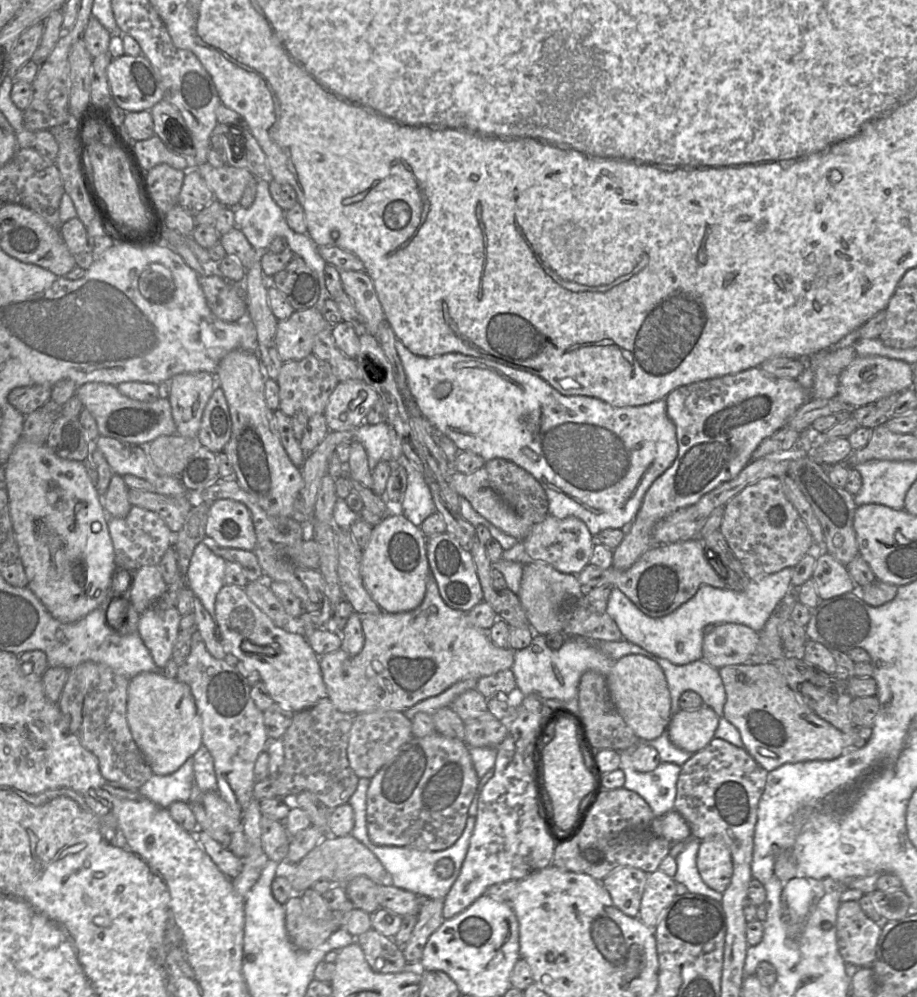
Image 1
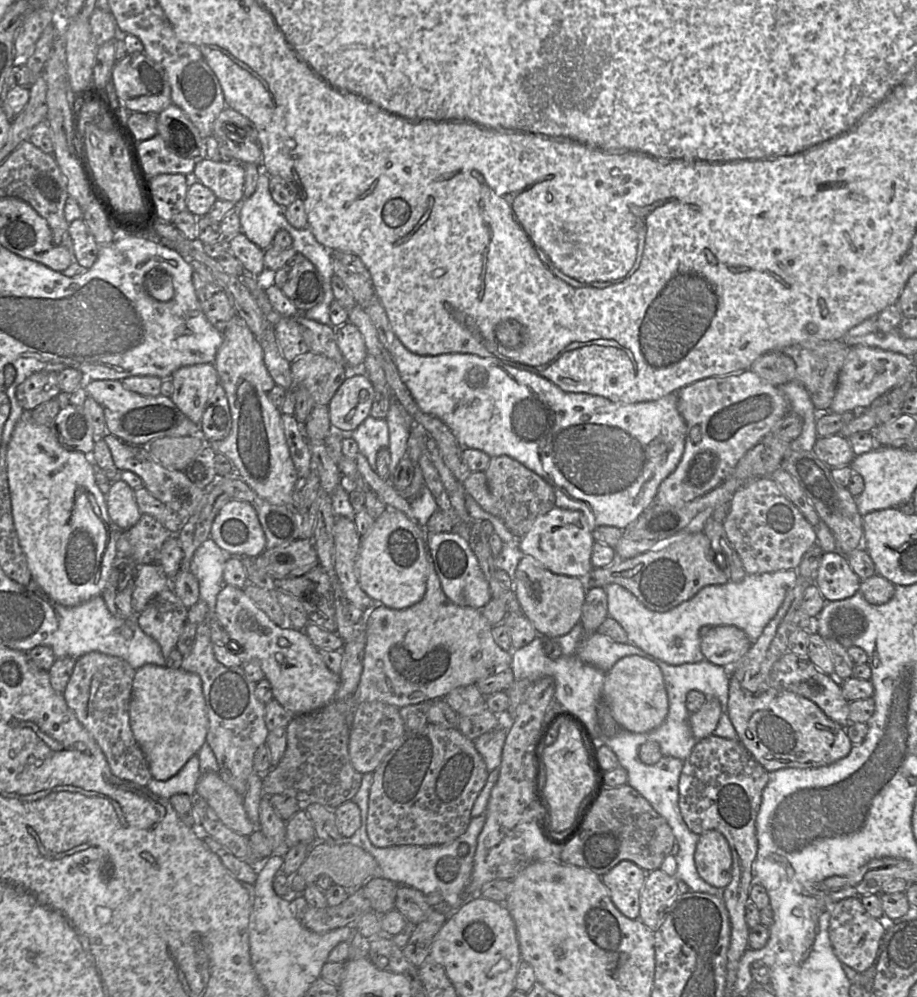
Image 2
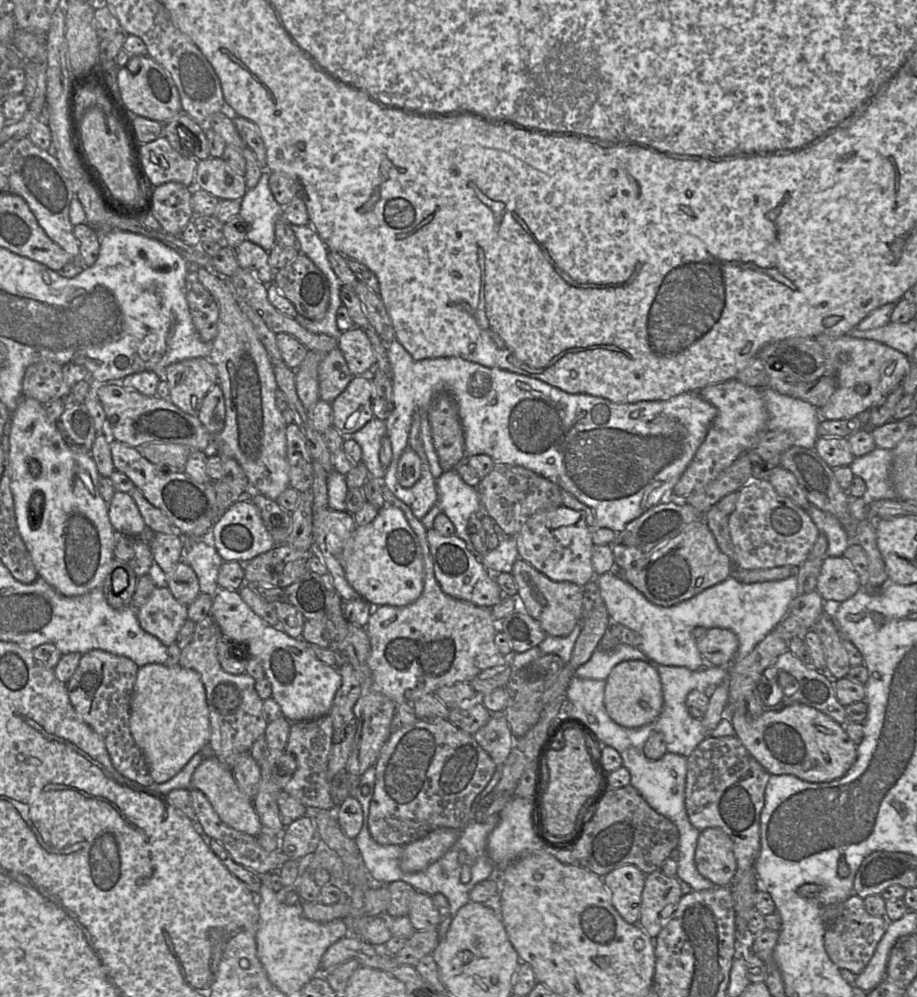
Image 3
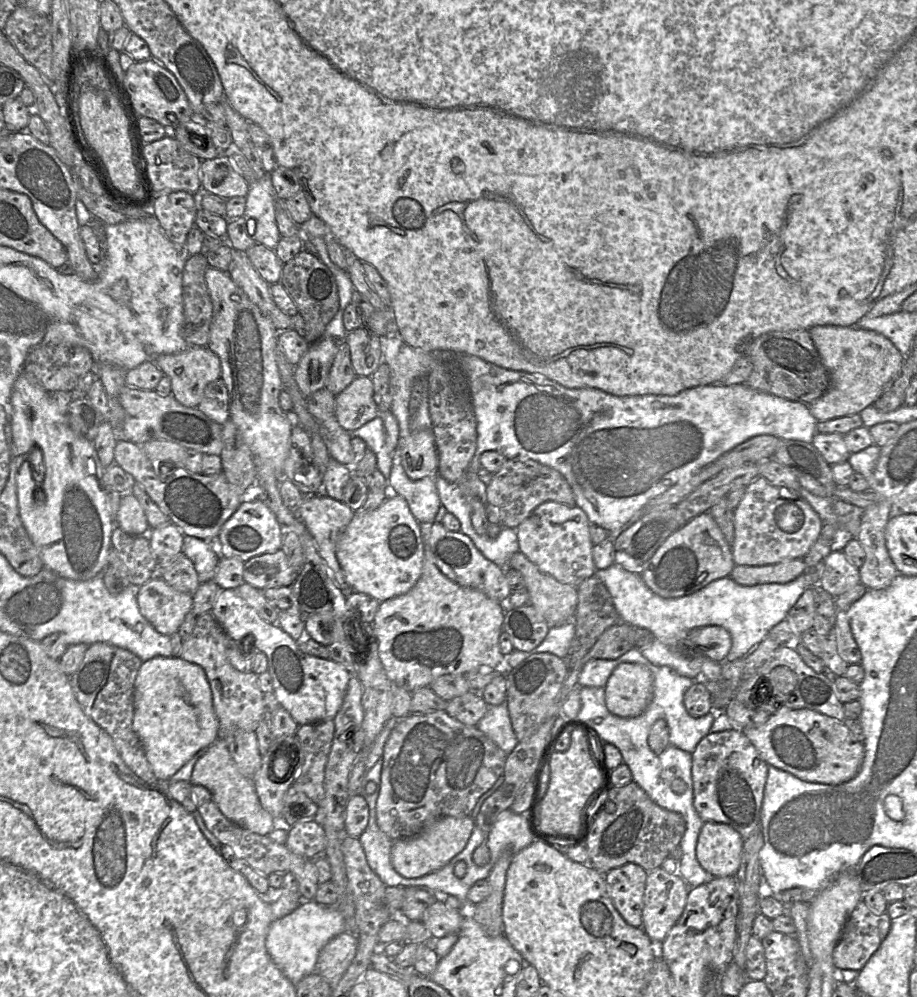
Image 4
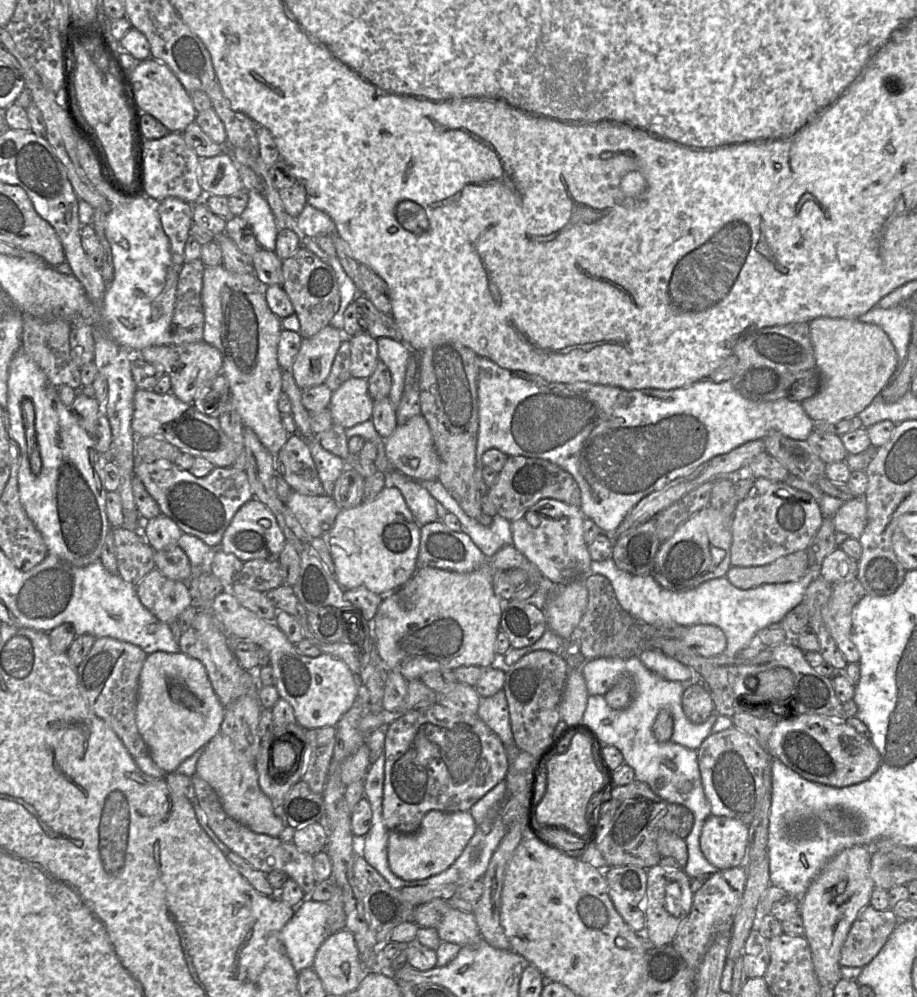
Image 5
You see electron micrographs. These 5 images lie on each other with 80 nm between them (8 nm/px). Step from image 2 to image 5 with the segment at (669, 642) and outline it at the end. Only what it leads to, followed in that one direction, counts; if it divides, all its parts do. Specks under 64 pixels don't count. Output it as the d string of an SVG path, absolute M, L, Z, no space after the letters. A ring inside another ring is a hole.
M612 557L604 561L592 560L590 572L606 576L612 583L621 607L631 615L655 627L698 624L715 625L727 637L727 656L734 657L742 649L755 642L757 633L773 623L781 623L786 614L803 602L810 583L820 575L807 573L796 582L764 584L748 590L735 587L726 576L711 579L686 591L670 591L661 587L652 575L638 576L619 569ZM646 650L639 658L649 670L667 680L682 683L702 682L690 667L659 651Z

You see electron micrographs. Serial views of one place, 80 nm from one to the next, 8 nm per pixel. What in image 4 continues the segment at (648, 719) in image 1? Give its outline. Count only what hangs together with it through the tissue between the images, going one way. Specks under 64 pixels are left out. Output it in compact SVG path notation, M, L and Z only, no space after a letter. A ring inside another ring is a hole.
M621 663L605 685L606 707L618 717L637 717L646 710L653 693L653 674L645 665Z

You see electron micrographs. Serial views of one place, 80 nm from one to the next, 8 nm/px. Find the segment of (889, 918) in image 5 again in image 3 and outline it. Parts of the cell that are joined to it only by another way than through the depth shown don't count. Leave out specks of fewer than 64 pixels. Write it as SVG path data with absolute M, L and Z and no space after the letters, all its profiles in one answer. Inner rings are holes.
M852 895L839 903L838 915L832 924L828 924L824 935L825 949L832 962L839 969L848 969L857 976L865 969L874 955L888 924L885 916L870 915L864 904L864 899Z

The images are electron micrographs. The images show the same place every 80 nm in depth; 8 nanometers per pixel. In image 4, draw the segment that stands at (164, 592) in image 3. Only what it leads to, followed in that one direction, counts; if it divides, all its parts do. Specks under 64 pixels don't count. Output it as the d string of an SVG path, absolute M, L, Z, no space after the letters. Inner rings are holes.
M157 574L138 587L136 594L140 613L168 636L178 631L193 604L192 594L174 589Z

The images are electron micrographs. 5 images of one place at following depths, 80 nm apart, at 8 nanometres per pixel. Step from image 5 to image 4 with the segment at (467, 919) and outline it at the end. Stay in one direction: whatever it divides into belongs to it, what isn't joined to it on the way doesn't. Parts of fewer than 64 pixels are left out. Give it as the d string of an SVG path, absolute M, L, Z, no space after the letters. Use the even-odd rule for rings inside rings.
M437 900L425 911L422 923L431 932L433 938L440 939L458 933L464 918L465 913L462 910L451 909Z

